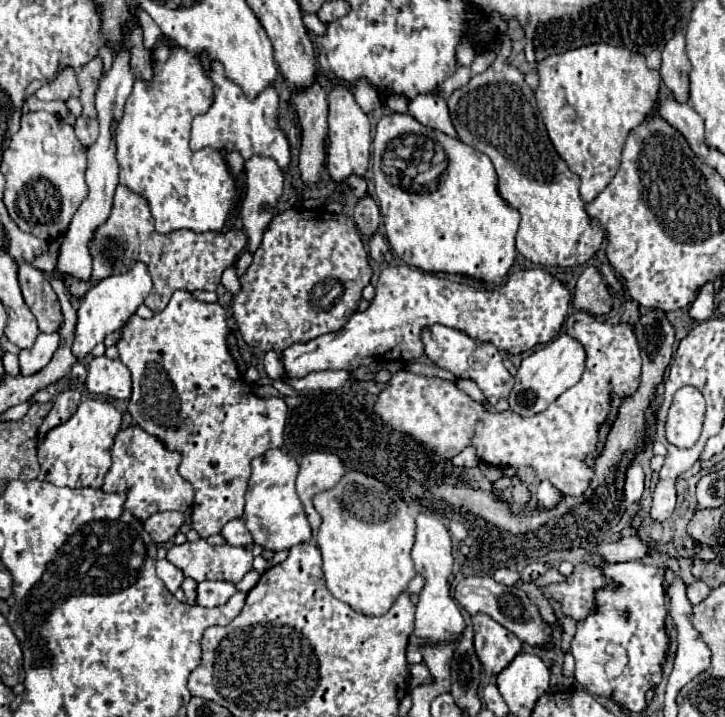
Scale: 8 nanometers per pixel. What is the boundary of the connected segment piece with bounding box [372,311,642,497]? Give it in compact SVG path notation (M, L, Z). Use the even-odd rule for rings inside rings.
M574 311L568 317L566 333L570 333L574 339L578 339L584 345L586 355L588 355L586 369L584 369L582 379L574 387L566 389L542 413L536 413L532 417L520 417L518 413L512 413L512 411L494 413L494 411L484 409L482 403L478 403L472 397L468 397L464 391L460 391L450 381L444 381L444 379L438 379L438 377L422 377L422 375L416 375L416 373L404 371L404 369L402 371L396 371L392 375L392 379L386 385L386 389L380 391L380 395L378 395L372 411L388 427L396 429L398 433L410 435L424 449L428 449L432 453L438 453L444 459L452 459L462 449L466 449L468 445L472 445L476 449L476 455L478 455L478 459L482 463L488 463L488 465L500 467L500 469L514 467L516 469L516 477L522 483L526 483L526 485L536 485L536 483L548 479L560 491L564 491L564 495L580 497L588 489L588 485L592 481L592 467L588 467L584 459L598 445L598 429L608 419L612 395L624 399L624 397L630 397L632 391L636 391L640 383L642 358L641 351L638 349L638 345L636 345L634 327L630 323L618 323L618 325L612 325L610 327L610 323L600 323L590 313Z

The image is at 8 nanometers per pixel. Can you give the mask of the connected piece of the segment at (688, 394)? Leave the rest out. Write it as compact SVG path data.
M684 387L674 393L674 401L666 421L666 439L676 447L692 447L700 433L704 421L704 401L696 387Z

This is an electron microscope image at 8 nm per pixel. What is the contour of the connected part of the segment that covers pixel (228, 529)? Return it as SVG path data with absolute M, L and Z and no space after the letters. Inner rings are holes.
M232 519L224 525L222 533L220 533L228 545L242 545L242 547L248 547L252 545L252 535L248 533L246 525L242 519Z

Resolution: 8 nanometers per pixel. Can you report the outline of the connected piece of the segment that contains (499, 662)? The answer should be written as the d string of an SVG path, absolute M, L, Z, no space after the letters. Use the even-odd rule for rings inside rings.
M484 613L472 615L474 647L486 675L498 675L520 653L522 641Z

